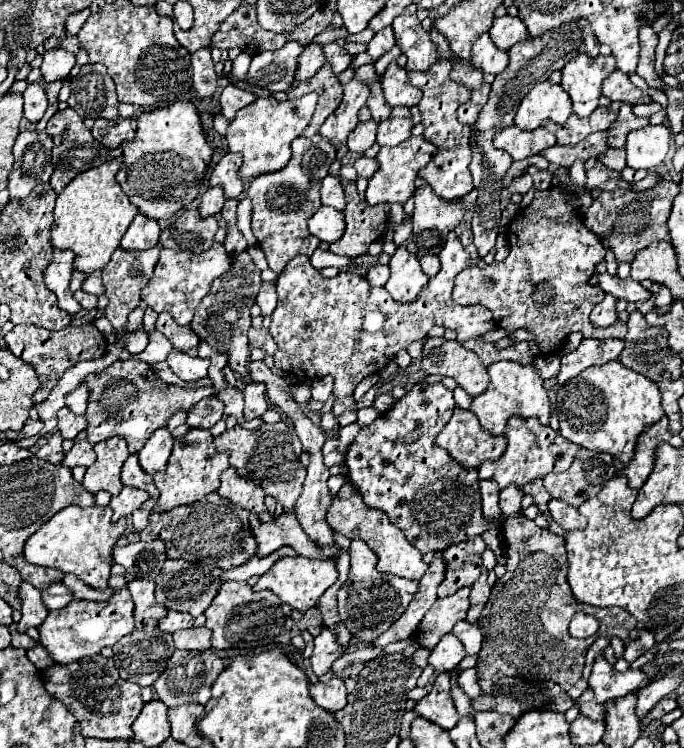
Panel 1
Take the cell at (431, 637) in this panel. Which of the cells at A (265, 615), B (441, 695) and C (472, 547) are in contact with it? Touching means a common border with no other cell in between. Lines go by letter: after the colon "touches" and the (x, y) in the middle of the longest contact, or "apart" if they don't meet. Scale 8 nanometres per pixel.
A: apart
B: apart
C: touches (455, 592)

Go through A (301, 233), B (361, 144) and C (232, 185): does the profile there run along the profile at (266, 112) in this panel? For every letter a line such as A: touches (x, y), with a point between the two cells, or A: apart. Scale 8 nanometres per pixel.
A: touches (284, 166)
B: apart
C: touches (240, 164)

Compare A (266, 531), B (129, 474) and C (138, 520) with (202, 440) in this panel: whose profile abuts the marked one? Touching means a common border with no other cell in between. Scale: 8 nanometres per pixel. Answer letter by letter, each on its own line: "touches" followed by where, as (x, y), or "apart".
A: apart
B: touches (155, 486)
C: touches (154, 504)

